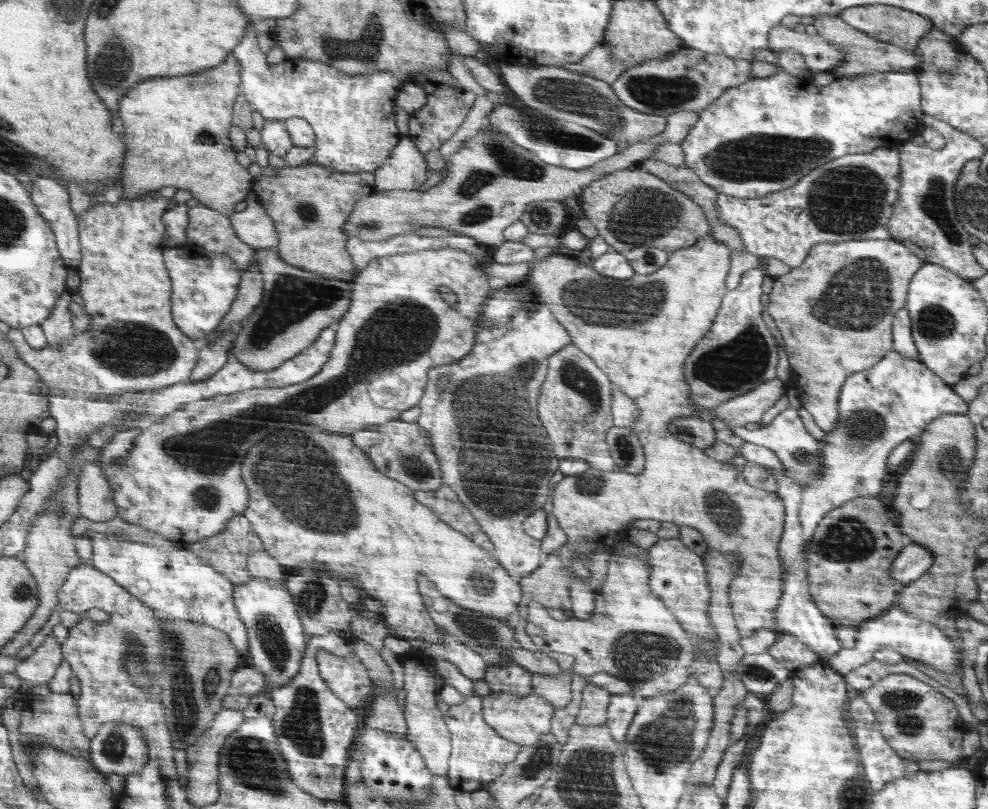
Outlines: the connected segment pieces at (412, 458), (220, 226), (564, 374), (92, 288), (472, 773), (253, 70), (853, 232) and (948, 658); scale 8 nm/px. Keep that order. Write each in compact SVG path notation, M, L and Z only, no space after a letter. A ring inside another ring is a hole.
M395 419L390 423L366 427L354 433L352 439L374 464L378 464L378 472L400 482L414 492L434 491L444 485L440 460L437 459L436 452L433 452L429 436L417 423L406 423Z
M200 204L190 207L187 215L185 235L188 242L210 252L228 255L235 260L240 274L255 261L256 249L237 237L227 216Z
M573 343L566 345L561 351L550 358L550 380L545 380L546 388L542 390L542 421L553 441L553 448L559 458L578 458L587 461L590 467L611 472L616 469L617 463L609 451L606 442L608 430L613 427L611 414L612 383L606 373L598 369L596 362L586 353L581 352Z
M118 176L113 182L113 187L118 186L120 192L118 192L119 201L112 203L102 203L99 205L94 205L92 208L88 209L83 214L76 214L76 220L78 222L79 230L79 243L81 246L81 259L80 264L75 266L81 283L77 290L77 294L80 294L80 298L84 300L85 304L83 308L87 311L90 316L90 325L88 331L85 333L78 333L73 336L70 341L58 342L58 345L48 345L44 346L44 349L33 350L24 339L21 329L11 328L7 336L10 342L13 342L14 348L18 350L21 354L21 360L24 361L30 368L34 368L38 372L38 377L42 378L42 381L46 385L50 385L51 394L56 391L61 393L67 393L68 391L72 393L83 392L89 397L113 397L114 395L121 395L122 393L130 393L134 391L148 391L148 390L158 390L160 388L166 388L174 386L177 383L186 382L193 373L193 369L197 367L197 361L200 359L200 353L196 348L194 348L194 340L185 333L181 331L175 324L172 315L172 278L169 276L169 271L165 267L164 261L164 246L161 244L164 240L164 235L166 232L166 226L161 220L161 216L165 214L168 210L166 203L168 199L162 195L157 195L157 191L152 191L139 197L130 199L124 198L124 188L122 188L121 177Z
M434 660L435 669L450 685L464 696L464 701L452 705L446 711L444 719L452 733L452 755L449 760L449 783L457 790L472 792L492 783L502 774L509 763L517 759L520 746L514 741L506 740L482 719L482 700L480 694L472 696L472 679L460 671L449 660Z
M247 28L242 42L232 50L241 64L241 92L251 104L253 111L260 112L265 122L285 121L294 117L305 118L315 132L316 152L310 161L330 168L335 172L371 172L385 163L398 143L397 120L394 120L394 98L398 79L390 71L373 72L369 75L347 75L340 69L322 61L302 57L286 58L281 63L270 63L256 45L255 31Z
M878 148L871 150L870 152L862 152L860 154L844 155L840 159L831 160L822 166L815 168L810 171L808 175L804 178L798 180L796 184L793 184L790 188L785 188L784 190L773 192L770 195L761 196L758 198L738 198L733 196L728 196L719 193L717 196L718 214L721 221L727 222L732 225L742 237L744 242L744 248L750 254L755 254L759 257L774 257L778 260L782 260L784 264L787 264L791 268L800 267L801 263L810 255L810 251L817 244L828 242L828 243L838 243L846 242L847 240L886 240L891 239L892 236L889 235L887 222L893 215L893 204L898 198L899 189L899 172L900 172L900 157L898 148Z
M895 605L858 627L855 645L852 648L841 649L836 655L831 656L828 662L842 675L848 674L852 669L871 661L874 652L883 646L893 648L904 657L923 662L941 671L952 672L960 665L959 648L949 636L940 631L936 625L926 623Z

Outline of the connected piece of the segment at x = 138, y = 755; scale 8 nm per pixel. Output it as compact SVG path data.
M106 722L92 739L91 764L99 773L130 776L149 762L149 747L131 724Z

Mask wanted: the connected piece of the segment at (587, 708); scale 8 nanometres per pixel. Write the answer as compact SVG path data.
M588 683L583 691L576 723L579 725L605 725L608 722L608 708L611 699L611 692Z

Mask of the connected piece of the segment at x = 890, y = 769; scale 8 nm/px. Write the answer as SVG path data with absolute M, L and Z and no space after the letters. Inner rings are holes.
M879 724L854 725L854 736L861 751L862 770L872 790L880 790L892 779L912 776L919 771L919 764L902 758L879 731Z

